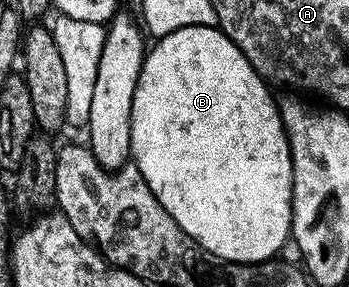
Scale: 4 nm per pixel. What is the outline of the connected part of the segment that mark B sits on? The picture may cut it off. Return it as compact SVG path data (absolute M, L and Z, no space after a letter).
M192 26L180 28L170 35L159 37L146 51L140 76L136 80L136 92L132 96L132 116L130 117L130 152L133 165L144 176L148 188L160 200L160 204L210 254L215 254L224 262L268 262L291 237L290 217L292 216L292 156L286 129L282 123L282 111L279 103L270 95L271 87L265 78L259 76L256 68L236 48L236 44L215 26Z

